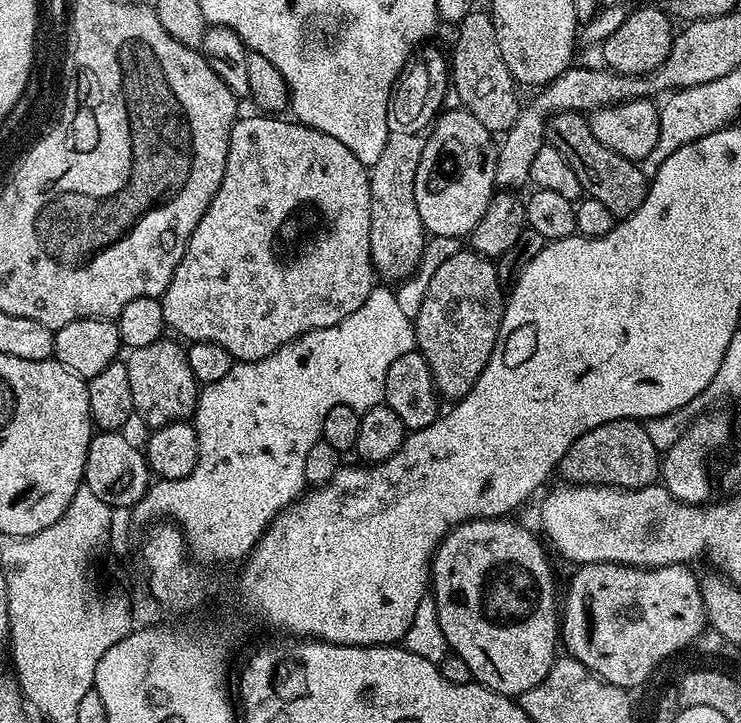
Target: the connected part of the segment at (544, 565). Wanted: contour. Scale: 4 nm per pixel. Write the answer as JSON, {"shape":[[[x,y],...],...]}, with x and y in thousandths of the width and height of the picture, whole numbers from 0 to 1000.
{"shape":[[[691,716],[630,719],[615,730],[609,730],[583,766],[580,823],[583,823],[591,838],[591,866],[596,866],[596,877],[602,882],[609,906],[623,910],[623,916],[629,916],[629,921],[634,921],[634,932],[641,945],[667,954],[679,963],[692,965],[699,965],[710,954],[726,949],[726,943],[731,943],[731,938],[737,938],[742,921],[749,916],[753,906],[753,898],[750,898],[750,891],[753,896],[753,819],[750,824],[750,802],[745,798],[745,780],[740,776],[738,766],[734,765],[735,754],[731,751],[730,743],[725,741],[715,732],[695,725]]]}

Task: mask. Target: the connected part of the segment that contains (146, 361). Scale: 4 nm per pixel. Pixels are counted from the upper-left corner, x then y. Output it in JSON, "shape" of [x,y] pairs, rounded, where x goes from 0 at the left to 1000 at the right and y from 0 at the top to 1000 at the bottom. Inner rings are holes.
{"shape":[[[217,467],[202,473],[202,479],[186,479],[177,483],[171,488],[170,502],[175,512],[175,545],[181,545],[179,571],[185,577],[190,575],[197,585],[201,586],[201,593],[209,595],[233,586],[242,581],[252,582],[255,577],[263,571],[265,550],[267,546],[267,533],[262,523],[260,515],[256,513],[256,501],[254,499],[254,488],[247,480],[242,481],[236,476],[236,469]]]}

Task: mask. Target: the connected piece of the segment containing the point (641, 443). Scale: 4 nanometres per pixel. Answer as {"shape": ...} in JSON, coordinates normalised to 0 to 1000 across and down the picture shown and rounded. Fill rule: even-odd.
{"shape":[[[830,581],[785,600],[756,635],[754,657],[773,669],[819,669],[827,675],[874,675],[891,664],[893,627],[877,611],[862,581]]]}

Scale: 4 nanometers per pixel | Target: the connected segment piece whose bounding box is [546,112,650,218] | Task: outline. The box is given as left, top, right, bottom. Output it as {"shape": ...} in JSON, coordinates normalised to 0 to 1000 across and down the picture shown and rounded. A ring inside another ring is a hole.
{"shape":[[[754,155],[740,166],[737,184],[738,198],[753,207],[769,224],[775,241],[780,241],[780,252],[785,252],[788,271],[812,279],[818,290],[833,302],[853,299],[874,267],[876,245],[869,242],[862,225],[848,221],[839,213],[812,202],[807,191],[802,191],[795,162],[785,155]]]}

